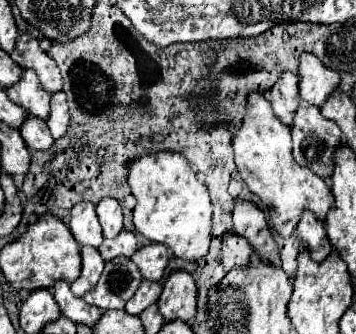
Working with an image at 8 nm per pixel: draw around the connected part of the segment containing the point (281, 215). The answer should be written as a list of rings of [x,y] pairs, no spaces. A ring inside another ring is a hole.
[[[263,93],[247,95],[247,111],[239,131],[233,135],[235,163],[241,179],[247,183],[251,193],[255,193],[261,203],[271,209],[271,223],[283,235],[289,237],[299,223],[303,209],[313,211],[319,219],[325,219],[327,211],[333,207],[333,195],[323,177],[303,169],[291,155],[291,133],[271,109],[271,103]]]

